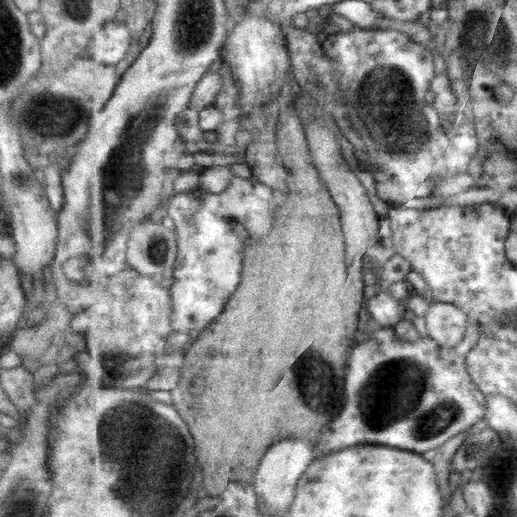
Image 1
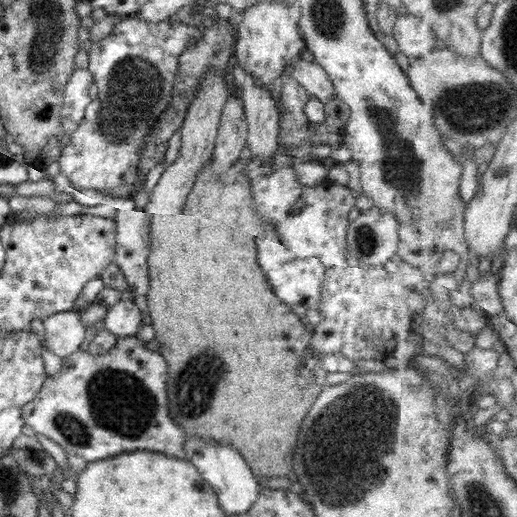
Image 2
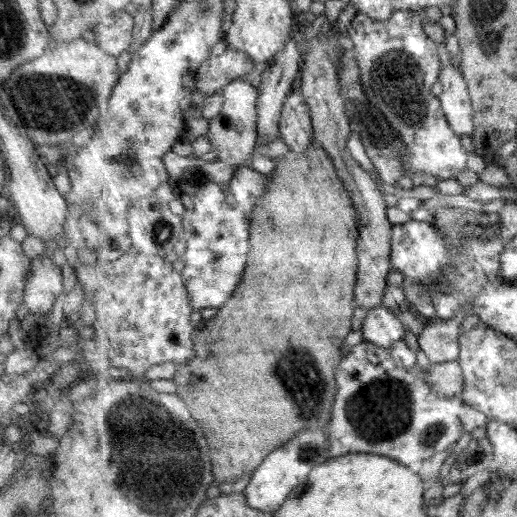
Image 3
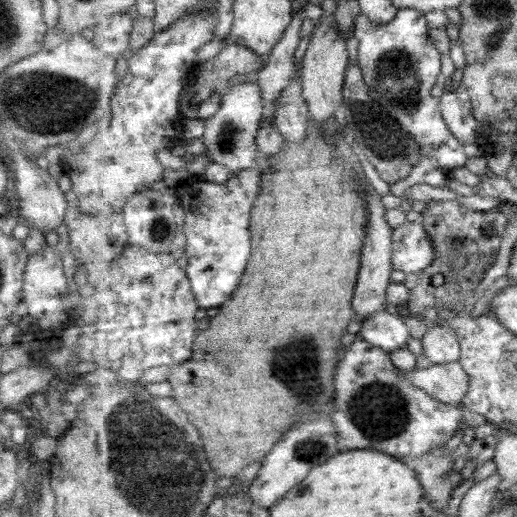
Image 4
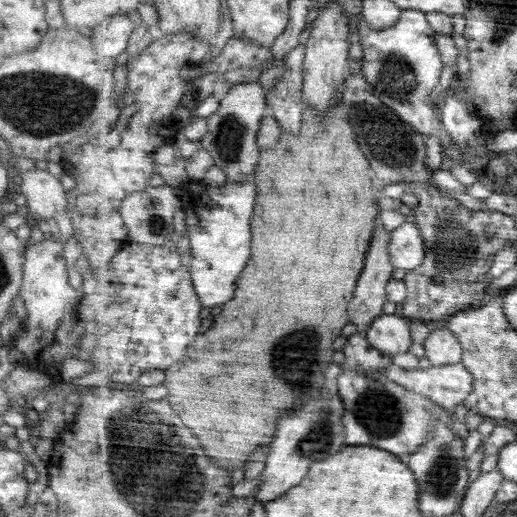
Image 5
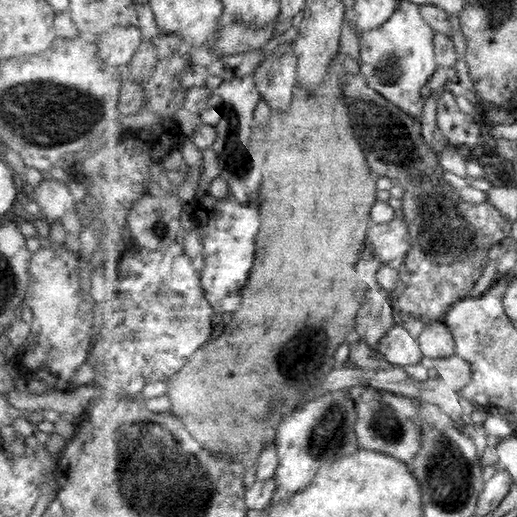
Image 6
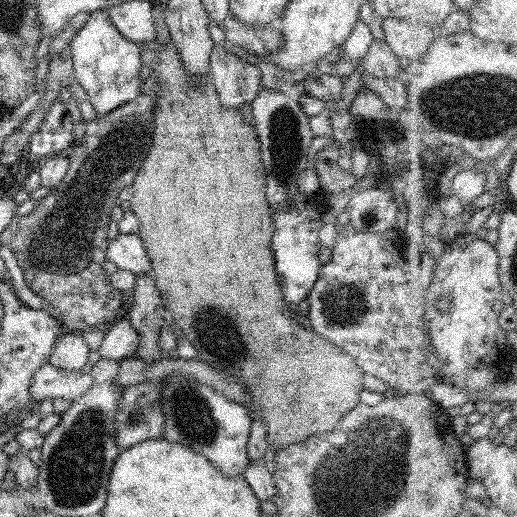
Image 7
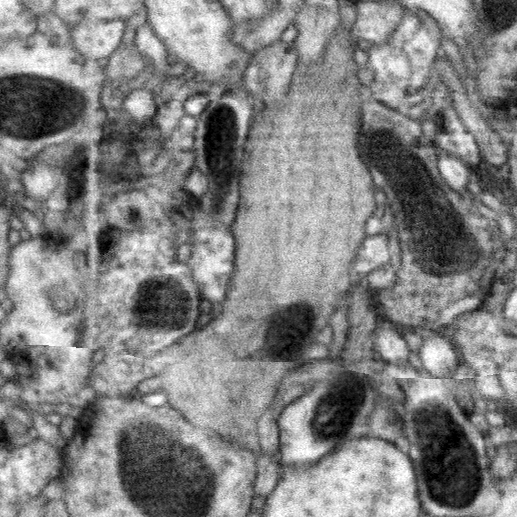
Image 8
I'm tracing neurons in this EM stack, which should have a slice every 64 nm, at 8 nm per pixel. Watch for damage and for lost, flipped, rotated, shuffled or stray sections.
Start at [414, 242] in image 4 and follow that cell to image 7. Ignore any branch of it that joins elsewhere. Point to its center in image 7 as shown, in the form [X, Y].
[126, 252]

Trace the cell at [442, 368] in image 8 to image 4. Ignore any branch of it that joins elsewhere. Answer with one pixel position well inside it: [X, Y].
[442, 346]

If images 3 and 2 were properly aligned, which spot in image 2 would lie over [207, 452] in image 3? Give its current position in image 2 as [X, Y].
[296, 447]

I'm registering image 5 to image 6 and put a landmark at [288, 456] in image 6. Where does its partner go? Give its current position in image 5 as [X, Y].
[280, 447]

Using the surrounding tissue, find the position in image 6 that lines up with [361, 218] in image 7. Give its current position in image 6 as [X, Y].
[163, 227]

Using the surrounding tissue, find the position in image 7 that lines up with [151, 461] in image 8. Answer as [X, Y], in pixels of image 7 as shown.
[375, 461]

